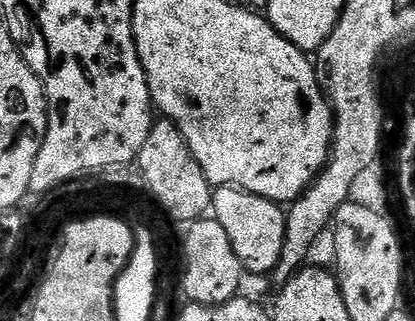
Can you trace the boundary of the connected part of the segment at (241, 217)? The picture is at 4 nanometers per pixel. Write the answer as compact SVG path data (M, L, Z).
M219 186L213 191L211 214L223 224L223 232L227 232L227 240L231 240L231 248L235 248L235 256L239 256L239 264L246 275L272 275L276 271L285 239L286 211L282 203L255 196L236 186Z

